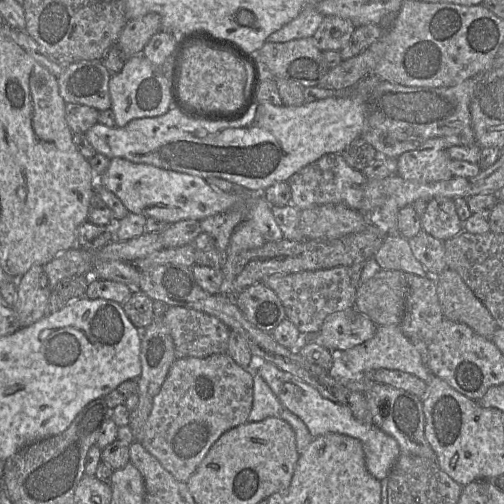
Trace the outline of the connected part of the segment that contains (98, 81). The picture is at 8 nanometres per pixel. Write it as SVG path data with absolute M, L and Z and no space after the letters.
M102 60L72 63L56 78L59 93L66 103L87 105L99 112L111 108L111 74Z

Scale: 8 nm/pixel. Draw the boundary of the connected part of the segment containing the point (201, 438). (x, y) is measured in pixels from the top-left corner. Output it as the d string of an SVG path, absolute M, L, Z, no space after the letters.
M228 353L176 359L154 398L141 445L178 481L187 484L213 444L225 432L248 422L253 375L253 369L242 368Z

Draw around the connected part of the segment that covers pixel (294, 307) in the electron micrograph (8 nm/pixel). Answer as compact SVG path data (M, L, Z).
M346 266L272 275L267 277L263 283L277 294L284 306L287 318L302 333L318 334L327 316L355 307L357 286L352 284L349 267Z

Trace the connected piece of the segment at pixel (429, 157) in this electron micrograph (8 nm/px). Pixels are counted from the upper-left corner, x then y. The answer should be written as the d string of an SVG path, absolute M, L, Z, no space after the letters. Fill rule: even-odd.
M444 149L411 150L397 158L397 175L405 180L434 183L449 180L452 159Z

